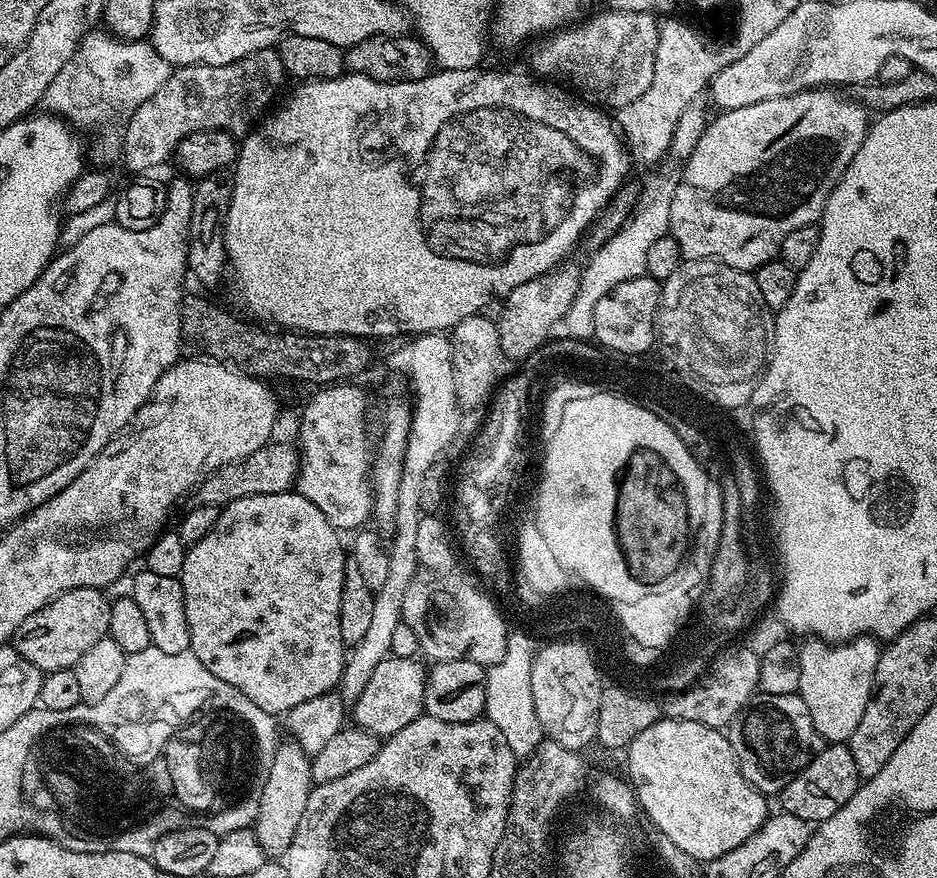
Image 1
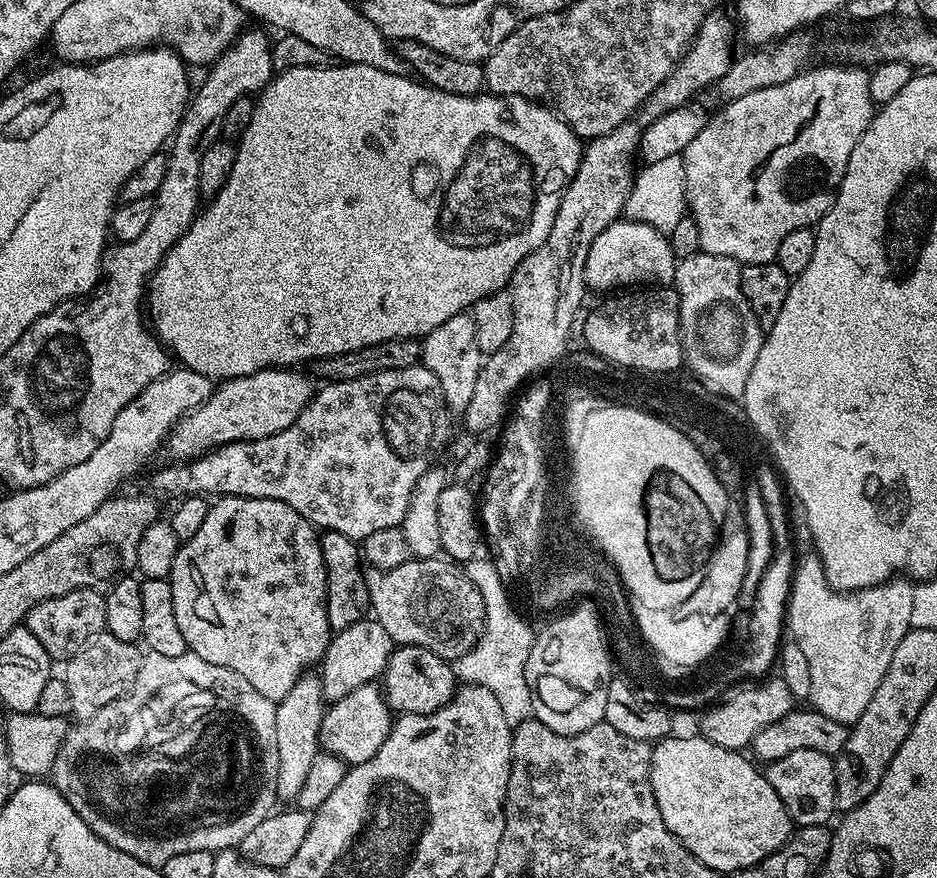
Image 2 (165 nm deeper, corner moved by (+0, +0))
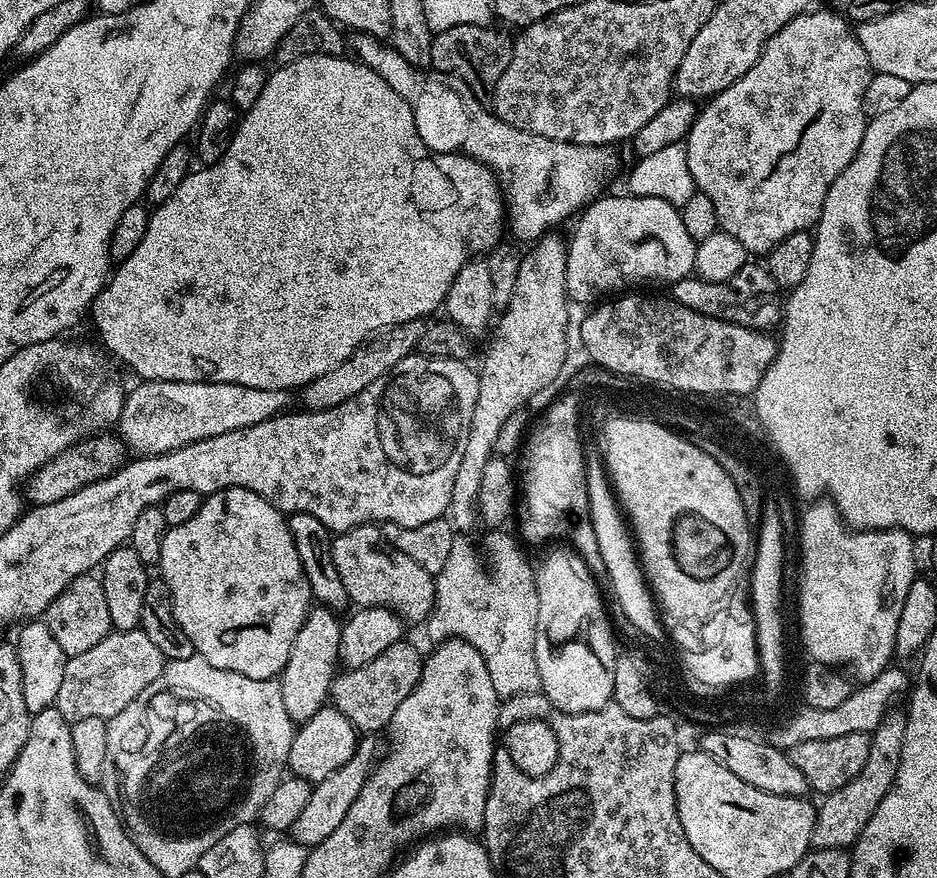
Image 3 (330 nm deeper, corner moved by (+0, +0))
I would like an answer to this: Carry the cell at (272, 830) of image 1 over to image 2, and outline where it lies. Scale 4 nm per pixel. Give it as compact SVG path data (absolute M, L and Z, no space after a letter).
M305 674L298 678L294 690L290 690L290 694L286 694L286 698L276 704L274 730L278 738L277 797L281 801L295 801L298 790L302 790L306 773L310 771L317 752L321 751L320 727L325 707L324 691L319 675L316 674Z

